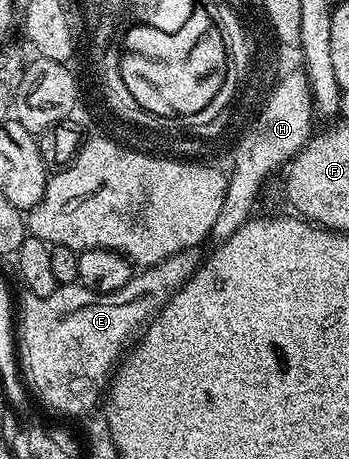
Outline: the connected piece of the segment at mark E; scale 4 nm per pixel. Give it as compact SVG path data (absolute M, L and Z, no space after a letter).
M201 247L186 249L158 265L141 269L113 293L101 293L79 282L57 285L48 297L34 296L23 289L18 296L17 354L33 393L46 407L60 414L91 413L98 400L103 399L125 348L192 278L203 261L202 251Z

